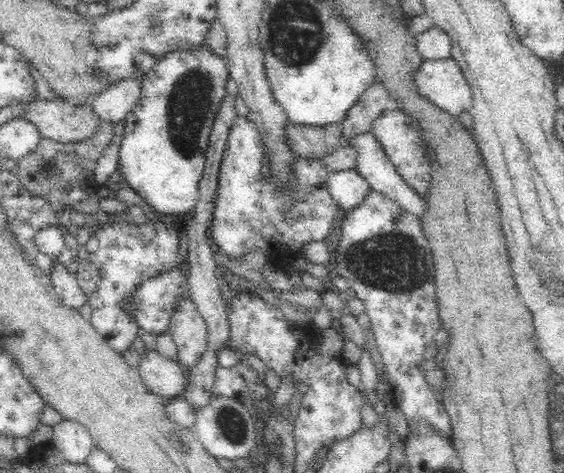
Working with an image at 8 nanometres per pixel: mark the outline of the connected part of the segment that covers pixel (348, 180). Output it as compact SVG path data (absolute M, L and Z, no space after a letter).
M354 169L329 172L327 189L339 208L355 208L369 192L369 185Z

